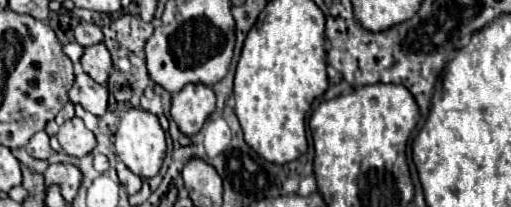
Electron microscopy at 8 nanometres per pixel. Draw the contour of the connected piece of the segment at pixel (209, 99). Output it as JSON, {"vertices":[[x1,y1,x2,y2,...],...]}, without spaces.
{"vertices":[[185,85,171,97,171,117,179,131,195,135,215,109,215,93,205,85]]}

